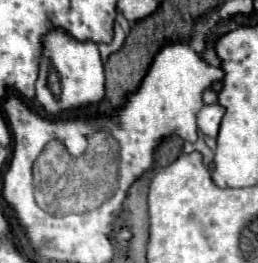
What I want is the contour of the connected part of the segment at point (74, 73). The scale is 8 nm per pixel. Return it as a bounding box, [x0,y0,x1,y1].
[37,30,105,116]

